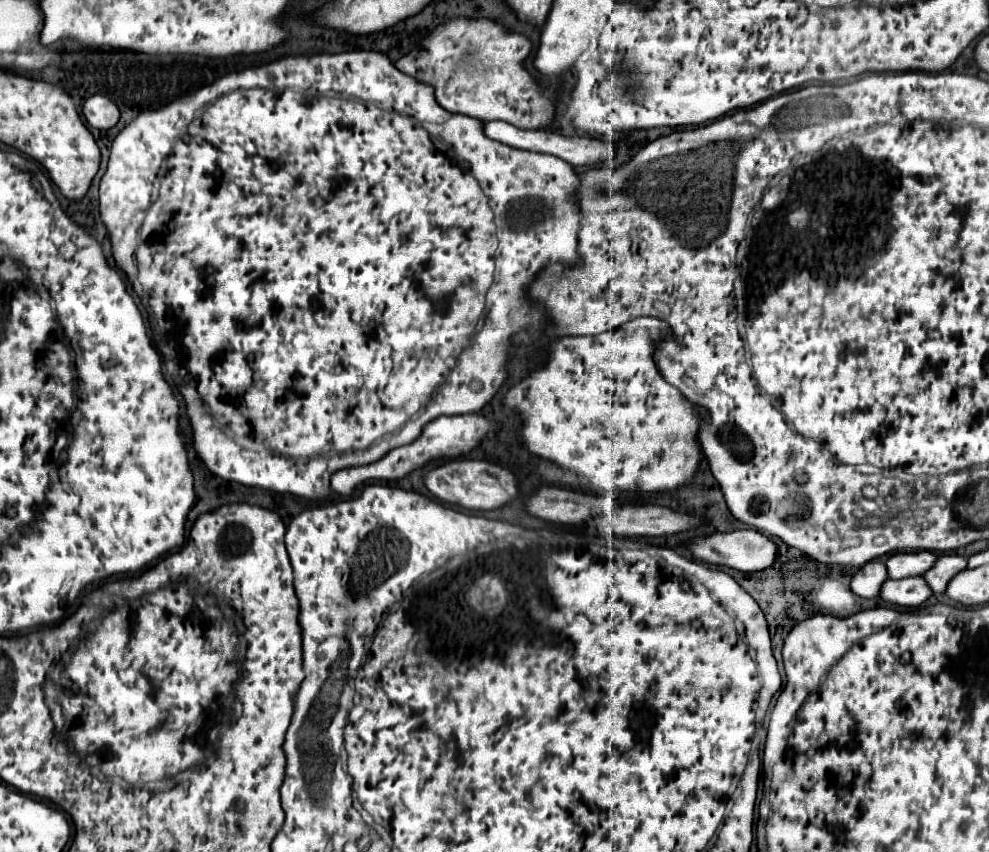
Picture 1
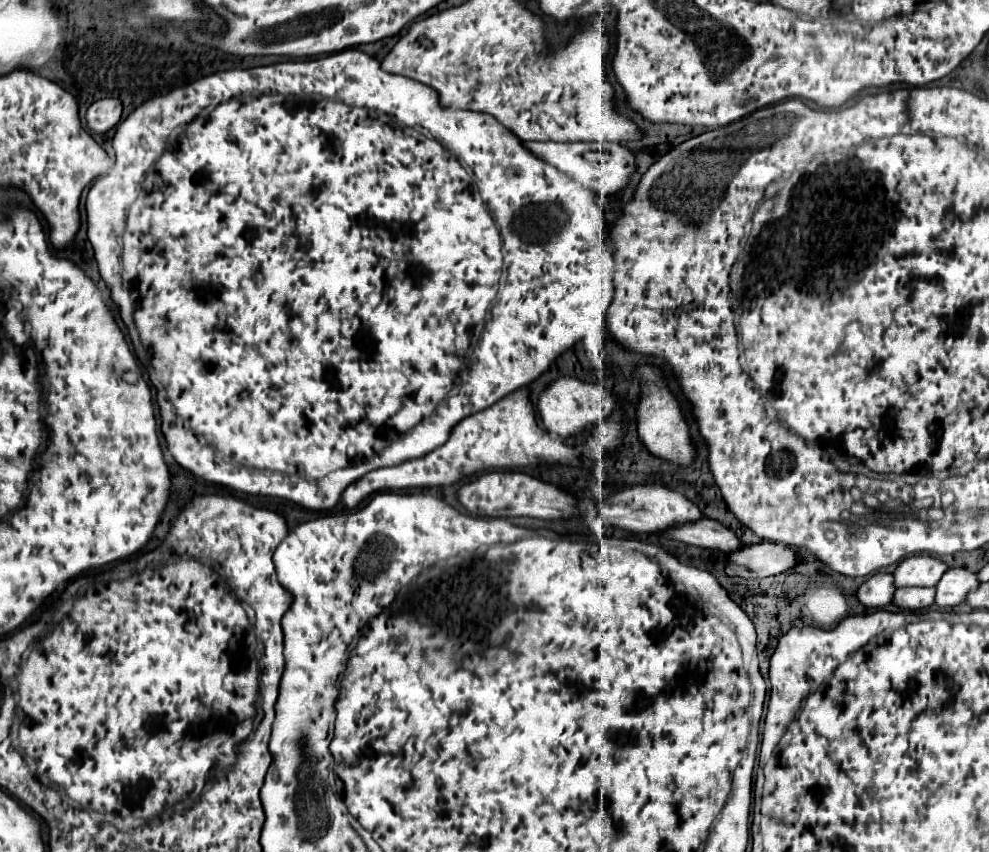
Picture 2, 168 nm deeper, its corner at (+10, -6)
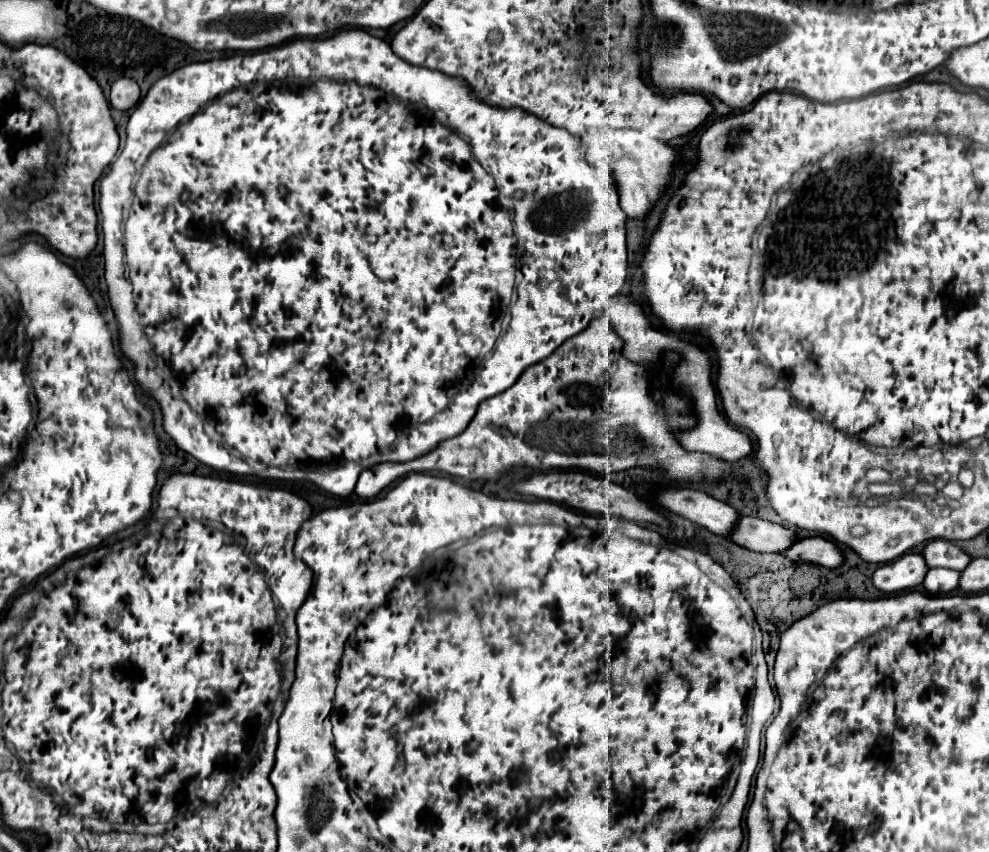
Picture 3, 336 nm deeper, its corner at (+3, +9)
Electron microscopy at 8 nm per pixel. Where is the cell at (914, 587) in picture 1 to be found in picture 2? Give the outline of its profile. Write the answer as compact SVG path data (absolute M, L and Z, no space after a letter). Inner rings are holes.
M903 587L895 591L893 603L903 609L919 611L935 603L935 587Z

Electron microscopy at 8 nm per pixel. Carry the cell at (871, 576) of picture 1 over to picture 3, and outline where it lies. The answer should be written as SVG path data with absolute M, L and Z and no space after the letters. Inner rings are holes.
M904 554L896 562L888 562L876 568L872 582L882 592L900 592L908 588L916 588L922 584L922 576L928 566L920 554Z

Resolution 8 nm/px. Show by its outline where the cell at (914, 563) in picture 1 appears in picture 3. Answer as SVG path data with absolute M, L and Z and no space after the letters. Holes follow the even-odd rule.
M948 540L928 542L922 550L922 556L928 568L950 568L950 570L962 570L972 560L964 550L960 550Z

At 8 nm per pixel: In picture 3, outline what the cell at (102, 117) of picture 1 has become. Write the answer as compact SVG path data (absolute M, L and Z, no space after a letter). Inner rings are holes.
M120 78L112 84L110 90L110 106L116 110L130 110L140 98L140 88L130 78Z

